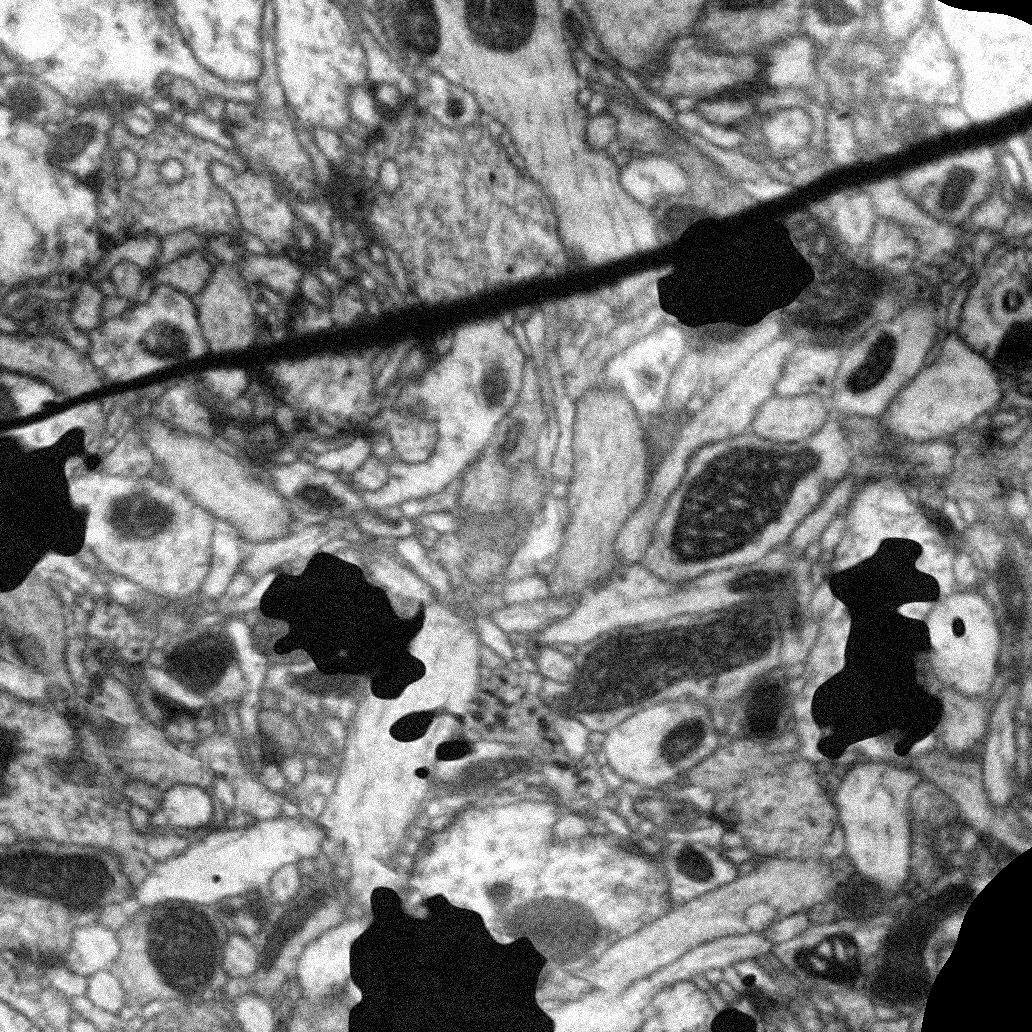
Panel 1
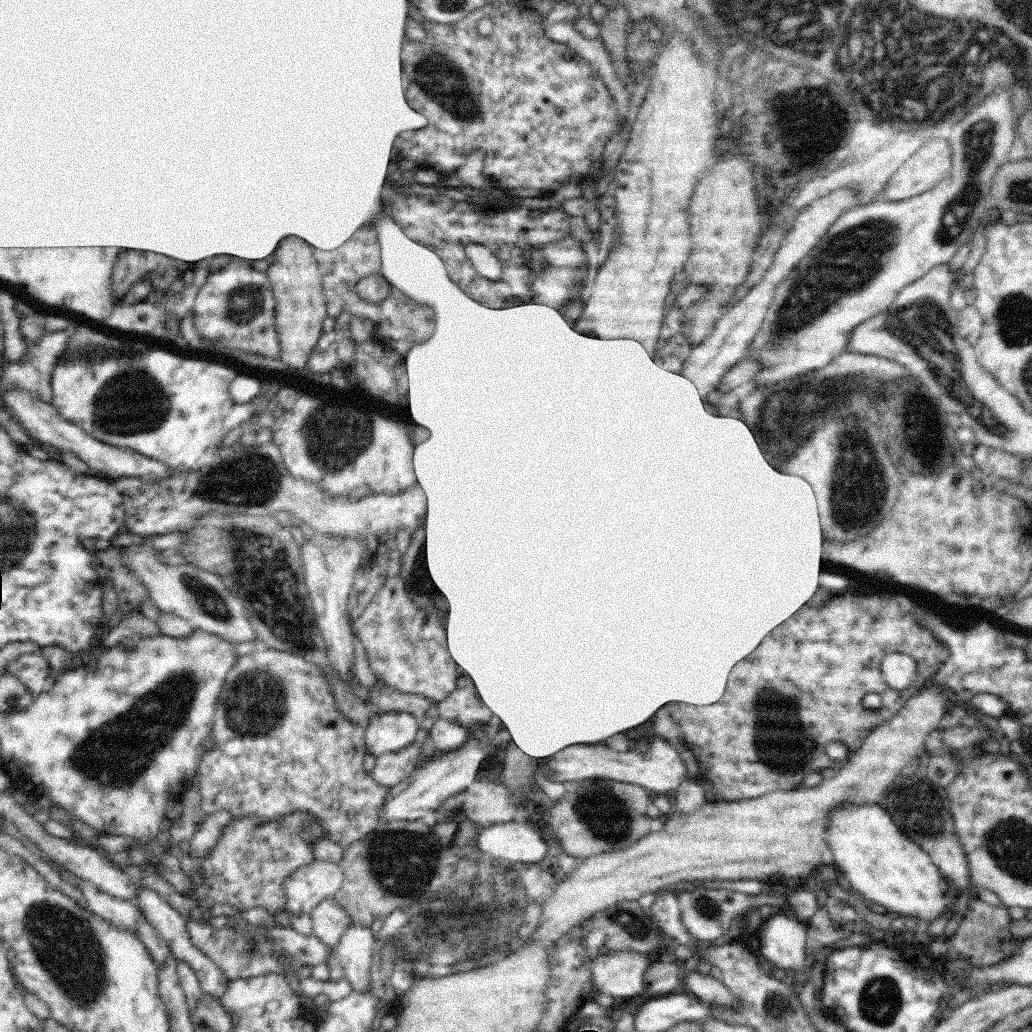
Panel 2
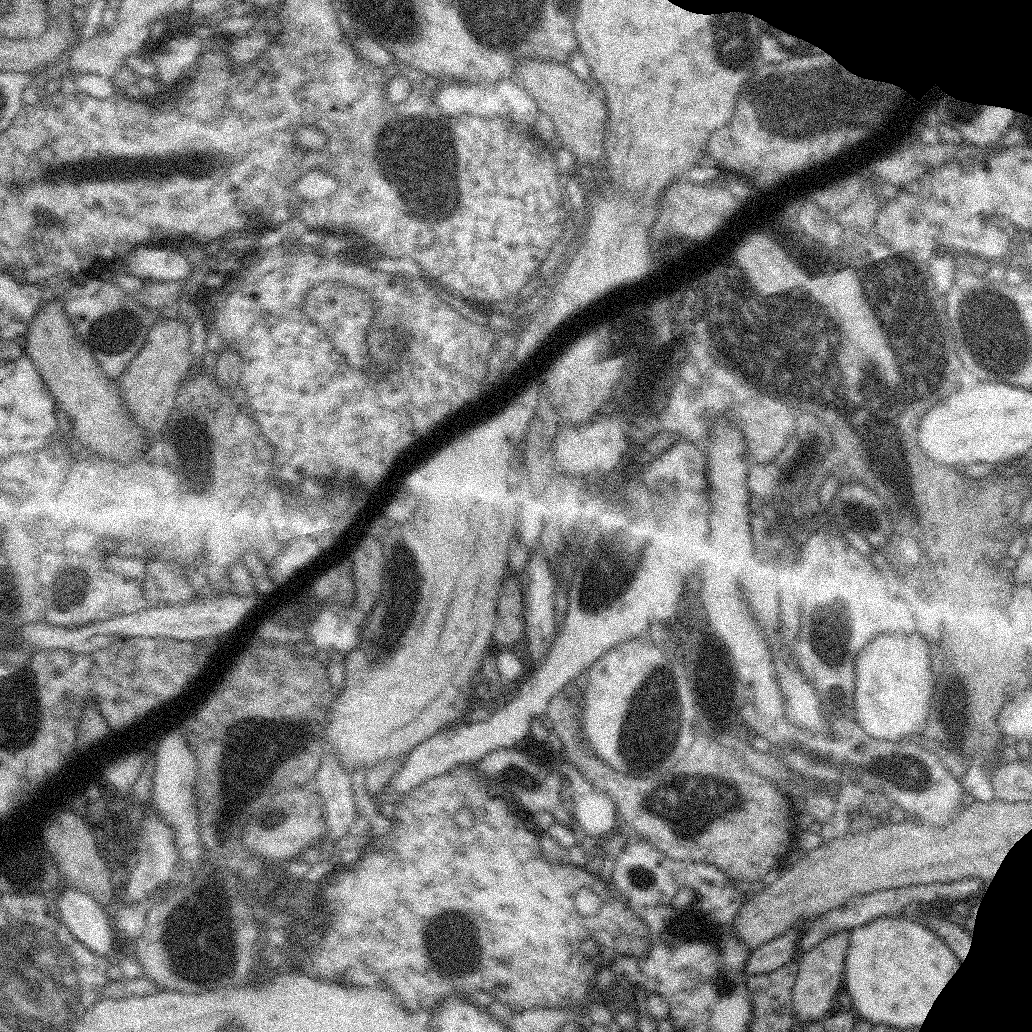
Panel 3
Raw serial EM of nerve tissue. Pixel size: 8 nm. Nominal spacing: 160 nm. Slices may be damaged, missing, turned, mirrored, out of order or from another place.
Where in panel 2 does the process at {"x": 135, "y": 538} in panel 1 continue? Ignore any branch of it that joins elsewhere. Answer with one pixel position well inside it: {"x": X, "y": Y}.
{"x": 342, "y": 439}

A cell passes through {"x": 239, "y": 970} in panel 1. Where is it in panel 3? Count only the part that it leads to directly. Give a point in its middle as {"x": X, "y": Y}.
{"x": 71, "y": 842}

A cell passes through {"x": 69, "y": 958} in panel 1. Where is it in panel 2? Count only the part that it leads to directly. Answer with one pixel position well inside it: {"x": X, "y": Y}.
{"x": 308, "y": 887}

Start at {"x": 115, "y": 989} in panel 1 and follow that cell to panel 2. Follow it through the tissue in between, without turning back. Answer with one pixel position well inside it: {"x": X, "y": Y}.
{"x": 329, "y": 922}

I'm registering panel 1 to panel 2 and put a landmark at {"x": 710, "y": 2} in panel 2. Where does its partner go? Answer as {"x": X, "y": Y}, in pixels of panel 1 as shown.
{"x": 653, "y": 212}

